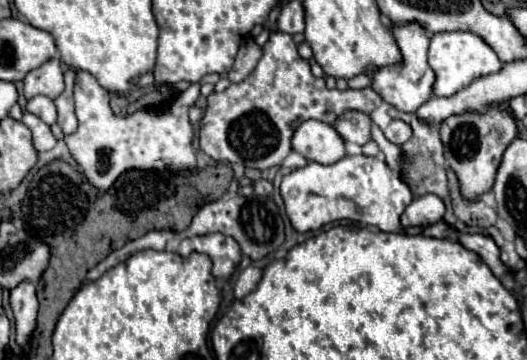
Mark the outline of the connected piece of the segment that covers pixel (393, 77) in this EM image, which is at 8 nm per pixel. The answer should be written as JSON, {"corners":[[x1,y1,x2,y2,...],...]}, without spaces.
{"corners":[[416,21,404,23,404,25,394,25,390,23,390,31,396,39,396,45,400,47,402,59,394,65,386,65,386,67,378,67,370,73,372,79,372,89,392,107,396,107,398,111,404,113,412,113,416,111,422,103,426,103,432,97,432,83,434,83,434,71,428,65,428,35,424,31,422,25,418,25]]}

